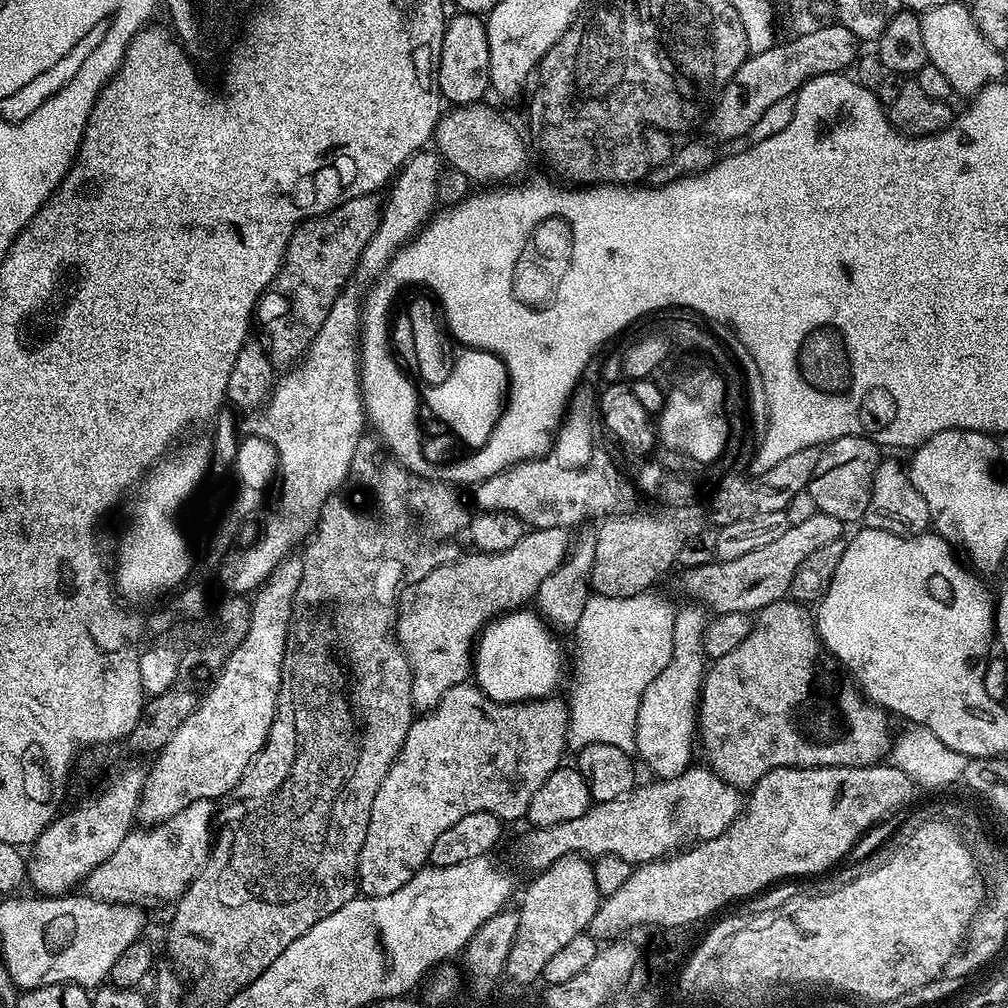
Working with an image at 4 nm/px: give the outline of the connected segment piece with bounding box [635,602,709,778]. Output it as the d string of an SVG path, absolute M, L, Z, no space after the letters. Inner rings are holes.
M688 602L684 609L681 607L677 611L672 660L666 670L662 670L662 674L658 674L658 678L646 686L646 694L642 694L636 723L635 755L644 759L653 777L677 776L693 763L692 739L695 741L698 736L698 701L702 677L706 672L704 630L708 622L705 609L695 603Z

